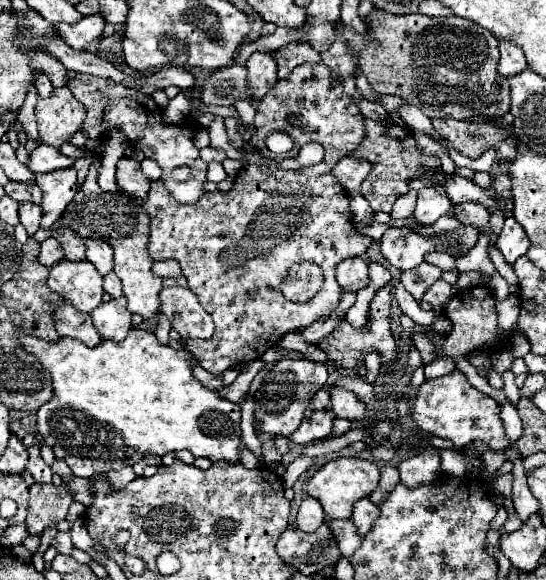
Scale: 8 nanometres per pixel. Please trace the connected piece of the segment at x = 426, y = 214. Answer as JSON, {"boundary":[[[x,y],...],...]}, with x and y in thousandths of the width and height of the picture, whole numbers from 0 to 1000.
{"boundary":[[[775,324],[767,328],[756,376],[775,390],[789,390],[793,383],[800,383],[800,376],[819,369],[822,362],[826,362],[826,345],[819,341],[819,334],[804,334],[793,324]]]}

